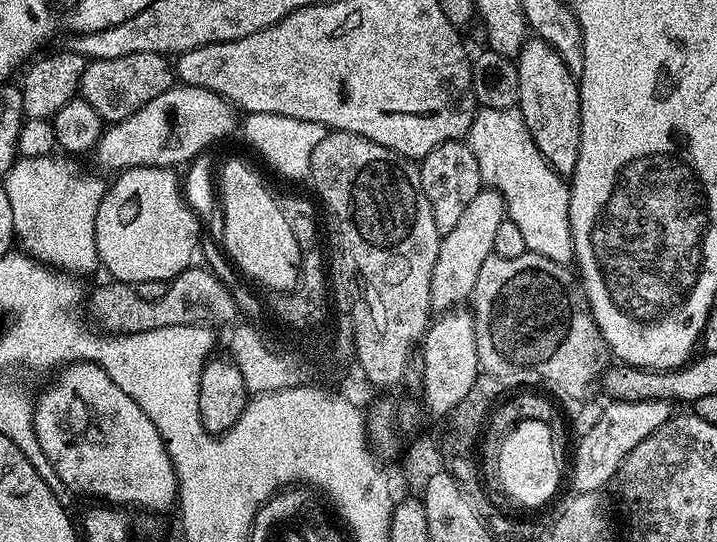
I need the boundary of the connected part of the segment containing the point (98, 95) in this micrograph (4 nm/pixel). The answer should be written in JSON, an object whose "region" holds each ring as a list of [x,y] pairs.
{"region":[[[126,54],[113,60],[94,60],[84,65],[80,79],[79,99],[90,102],[105,122],[130,118],[146,102],[154,102],[158,94],[174,86],[173,61],[162,54]]]}

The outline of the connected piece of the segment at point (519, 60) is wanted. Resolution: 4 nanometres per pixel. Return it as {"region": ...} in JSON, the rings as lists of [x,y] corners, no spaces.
{"region":[[[529,38],[524,41],[524,48],[514,60],[518,70],[518,94],[520,95],[519,110],[524,119],[524,125],[530,129],[530,138],[534,138],[534,146],[546,158],[559,176],[571,177],[574,166],[578,162],[578,146],[580,145],[580,86],[577,77],[570,74],[570,70],[562,58],[544,40]]]}

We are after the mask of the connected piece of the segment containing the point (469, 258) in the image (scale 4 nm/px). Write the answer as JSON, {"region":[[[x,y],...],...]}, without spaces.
{"region":[[[485,187],[462,213],[462,219],[454,230],[443,233],[438,246],[438,258],[434,258],[434,274],[430,274],[430,302],[433,309],[448,310],[460,306],[471,297],[474,282],[478,282],[478,270],[482,270],[482,262],[493,256],[492,247],[498,226],[506,218],[504,199],[494,188]]]}

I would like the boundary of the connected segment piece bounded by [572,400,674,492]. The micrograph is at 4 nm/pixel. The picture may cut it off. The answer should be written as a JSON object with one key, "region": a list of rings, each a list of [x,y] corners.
{"region":[[[667,400],[609,402],[603,405],[601,417],[576,441],[576,453],[572,456],[572,488],[576,492],[596,492],[613,483],[620,463],[658,426],[673,415],[673,405]]]}

